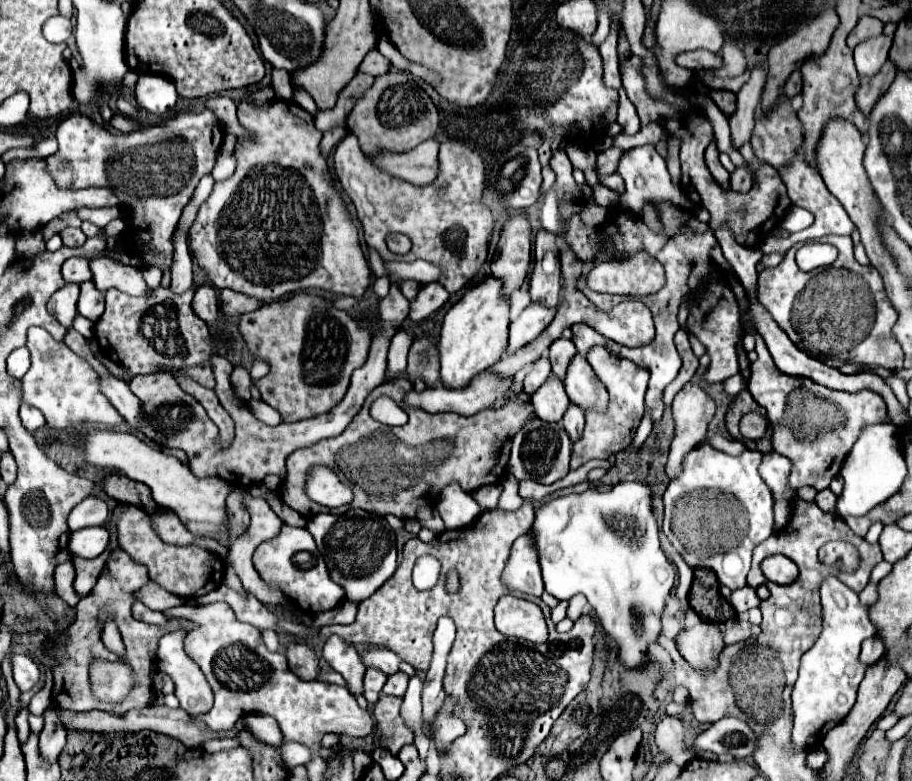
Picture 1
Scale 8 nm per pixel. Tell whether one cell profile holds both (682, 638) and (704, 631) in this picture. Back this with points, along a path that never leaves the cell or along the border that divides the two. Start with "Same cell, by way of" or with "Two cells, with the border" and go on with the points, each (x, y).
Same cell, by way of (693, 638)

